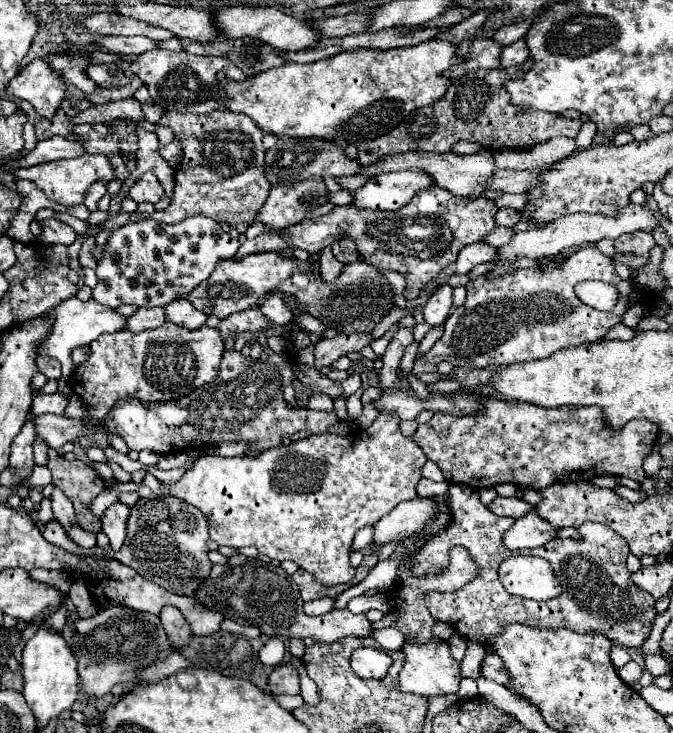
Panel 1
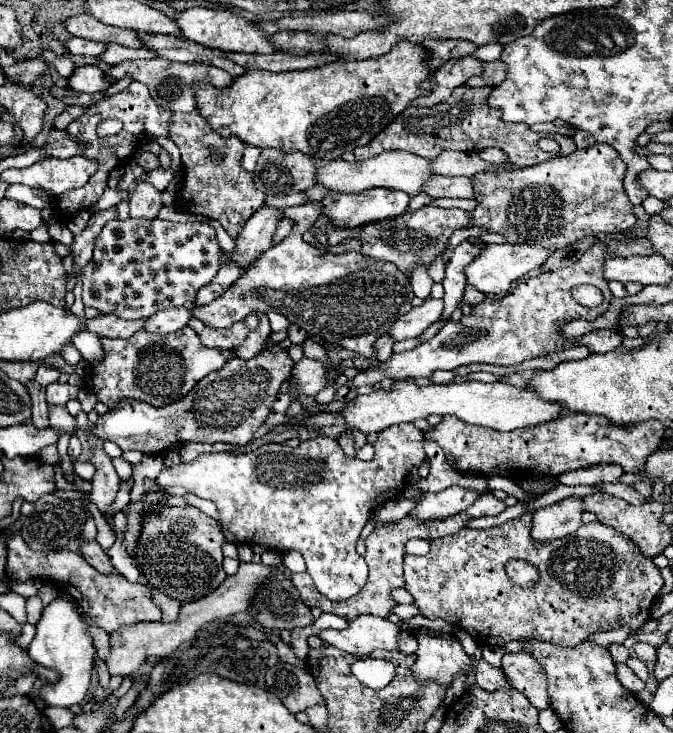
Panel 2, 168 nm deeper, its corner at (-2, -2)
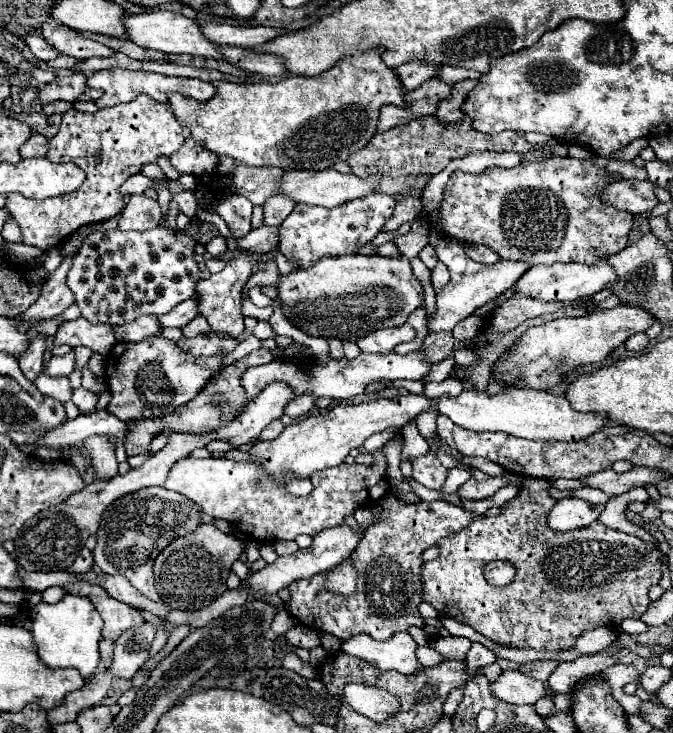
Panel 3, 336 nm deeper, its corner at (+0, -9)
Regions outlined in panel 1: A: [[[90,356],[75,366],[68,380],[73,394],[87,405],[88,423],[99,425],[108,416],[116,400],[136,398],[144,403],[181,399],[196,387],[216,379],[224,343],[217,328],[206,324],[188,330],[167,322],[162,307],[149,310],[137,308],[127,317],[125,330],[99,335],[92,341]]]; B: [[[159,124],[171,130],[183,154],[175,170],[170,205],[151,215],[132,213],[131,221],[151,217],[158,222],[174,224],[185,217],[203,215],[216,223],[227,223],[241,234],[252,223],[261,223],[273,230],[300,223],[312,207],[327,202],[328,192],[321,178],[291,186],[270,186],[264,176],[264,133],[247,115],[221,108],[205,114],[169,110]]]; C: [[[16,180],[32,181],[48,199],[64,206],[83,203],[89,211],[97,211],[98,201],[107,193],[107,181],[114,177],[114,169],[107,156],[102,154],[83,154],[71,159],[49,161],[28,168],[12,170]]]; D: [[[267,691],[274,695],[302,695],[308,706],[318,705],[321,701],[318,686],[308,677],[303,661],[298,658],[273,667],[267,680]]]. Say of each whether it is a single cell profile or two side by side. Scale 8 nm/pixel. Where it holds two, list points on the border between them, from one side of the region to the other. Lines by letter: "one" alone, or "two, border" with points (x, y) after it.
A: two, border (166, 322), (160, 326), (139, 332), (125, 330)
B: two, border (271, 187), (267, 197), (253, 217), (253, 222)
C: two, border (106, 182), (102, 178), (97, 179), (85, 191), (83, 202)
D: two, border (290, 662), (296, 668), (299, 675), (299, 694)

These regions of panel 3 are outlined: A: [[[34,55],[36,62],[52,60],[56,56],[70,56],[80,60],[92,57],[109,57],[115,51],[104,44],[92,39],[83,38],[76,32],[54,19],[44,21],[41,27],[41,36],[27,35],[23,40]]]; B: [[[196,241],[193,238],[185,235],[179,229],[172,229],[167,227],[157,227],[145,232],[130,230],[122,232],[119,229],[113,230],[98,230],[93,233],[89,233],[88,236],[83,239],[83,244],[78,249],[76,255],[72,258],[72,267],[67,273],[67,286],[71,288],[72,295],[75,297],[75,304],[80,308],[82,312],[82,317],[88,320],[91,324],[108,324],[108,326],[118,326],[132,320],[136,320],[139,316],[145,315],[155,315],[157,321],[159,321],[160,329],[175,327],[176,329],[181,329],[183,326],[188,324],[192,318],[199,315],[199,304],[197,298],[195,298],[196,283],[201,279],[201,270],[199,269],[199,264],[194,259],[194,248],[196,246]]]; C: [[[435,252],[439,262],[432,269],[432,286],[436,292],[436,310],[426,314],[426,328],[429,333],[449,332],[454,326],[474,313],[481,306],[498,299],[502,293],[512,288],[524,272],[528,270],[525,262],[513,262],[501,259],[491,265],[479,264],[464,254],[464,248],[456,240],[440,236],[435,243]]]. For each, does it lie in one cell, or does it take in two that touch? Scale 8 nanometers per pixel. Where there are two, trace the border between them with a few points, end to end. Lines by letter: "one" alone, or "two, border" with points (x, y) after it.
A: two, border (40, 36), (50, 46), (61, 54)
B: two, border (194, 297), (184, 299), (170, 311), (156, 316)
C: two, border (439, 262), (441, 261), (447, 267), (450, 277), (445, 285), (436, 293)

